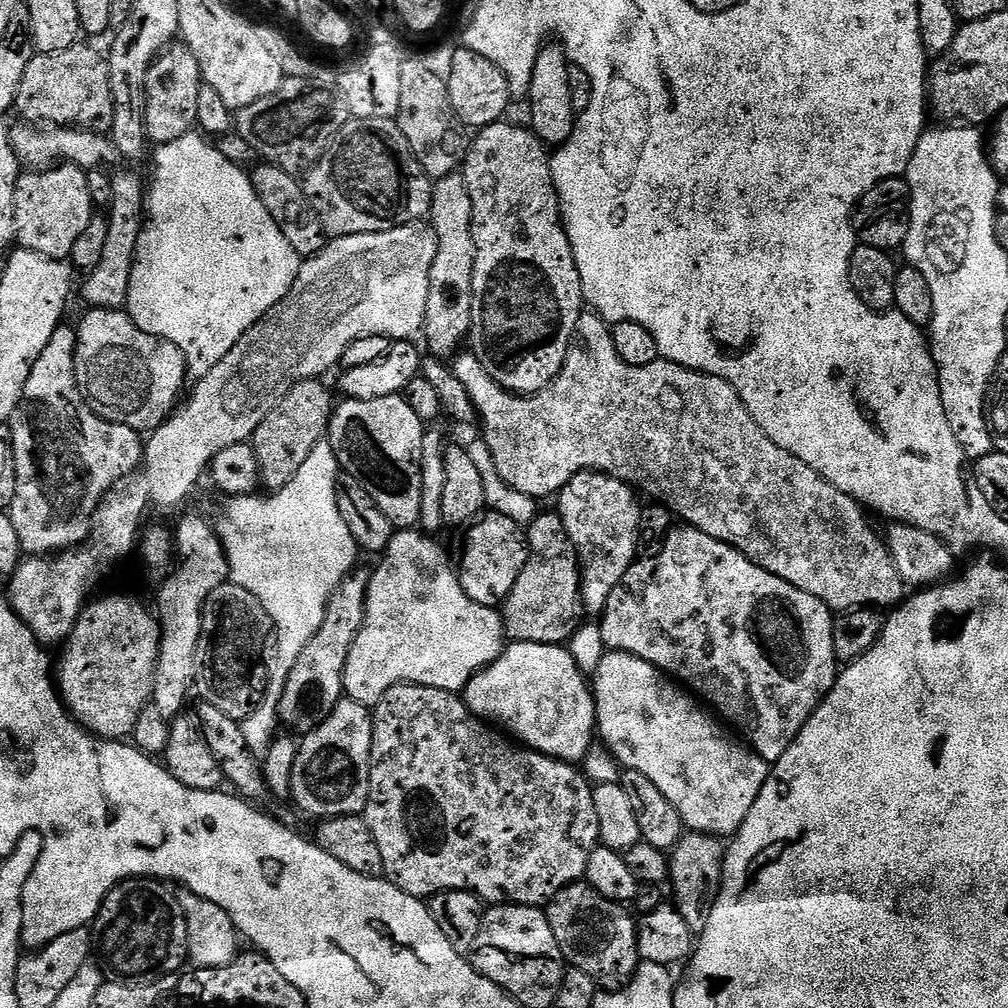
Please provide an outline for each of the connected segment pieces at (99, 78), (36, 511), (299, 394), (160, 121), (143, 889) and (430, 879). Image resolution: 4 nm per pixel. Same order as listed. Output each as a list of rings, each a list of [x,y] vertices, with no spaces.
[[[81,42],[75,44],[70,50],[62,50],[54,54],[41,52],[32,59],[30,66],[26,66],[26,75],[22,78],[15,107],[15,111],[20,112],[21,121],[44,126],[75,126],[101,134],[111,133],[114,122],[114,102],[108,61],[103,55],[99,56],[94,49],[87,48],[86,44]]]
[[[61,326],[26,378],[26,386],[10,421],[16,467],[16,489],[10,515],[18,533],[21,553],[46,556],[81,547],[91,537],[92,518],[105,496],[125,483],[141,467],[144,444],[141,433],[125,424],[115,424],[92,412],[76,381],[76,330]]]
[[[323,379],[299,380],[262,418],[262,426],[252,435],[250,441],[256,461],[260,467],[260,483],[269,493],[275,494],[285,488],[302,470],[302,462],[310,458],[310,450],[314,450],[315,444],[325,439],[328,424],[332,421],[334,411],[334,399],[328,393]]]
[[[183,42],[173,43],[152,61],[146,74],[146,134],[153,145],[174,142],[197,127],[198,90],[202,83],[198,58]]]
[[[151,878],[123,880],[110,890],[110,894],[102,902],[100,914],[94,921],[99,940],[98,952],[100,950],[104,955],[103,963],[105,965],[108,963],[120,975],[117,977],[121,981],[151,982],[159,977],[168,976],[172,972],[181,971],[185,967],[189,959],[188,927],[179,895],[175,891],[172,893],[172,888],[171,883]]]
[[[399,684],[380,699],[372,712],[372,769],[368,801],[362,815],[370,826],[370,834],[374,834],[374,842],[378,842],[378,851],[382,853],[384,876],[411,896],[431,898],[438,892],[473,892],[488,906],[547,905],[552,896],[558,894],[558,890],[584,880],[586,862],[590,862],[590,854],[600,844],[592,789],[588,777],[575,763],[544,756],[541,752],[534,752],[513,742],[495,727],[479,720],[455,692],[438,690],[425,684]]]

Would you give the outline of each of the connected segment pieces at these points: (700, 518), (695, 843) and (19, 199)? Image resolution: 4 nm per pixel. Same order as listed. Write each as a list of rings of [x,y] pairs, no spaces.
[[[586,310],[580,315],[576,337],[572,340],[568,357],[558,378],[554,378],[550,386],[546,386],[541,392],[535,392],[533,396],[518,396],[498,386],[498,382],[494,382],[494,378],[490,378],[490,374],[482,370],[482,362],[478,362],[478,358],[470,350],[461,351],[451,361],[450,367],[458,382],[462,382],[462,386],[466,388],[466,394],[470,394],[472,404],[478,413],[479,423],[484,423],[482,438],[486,446],[490,446],[490,454],[494,454],[494,466],[498,466],[498,474],[502,474],[504,481],[514,490],[522,490],[522,494],[530,494],[537,498],[555,497],[570,482],[570,478],[574,478],[578,473],[605,472],[606,475],[624,481],[641,493],[649,492],[653,501],[663,504],[679,519],[681,516],[684,519],[681,521],[685,525],[702,530],[702,534],[710,534],[710,538],[718,538],[722,542],[732,544],[739,552],[746,554],[746,558],[762,566],[767,572],[782,577],[798,590],[821,600],[826,607],[832,609],[833,613],[848,612],[851,608],[892,610],[905,599],[906,585],[894,566],[892,556],[888,553],[885,537],[881,533],[879,536],[872,529],[872,524],[868,521],[869,513],[865,511],[859,500],[838,490],[813,468],[806,466],[806,462],[794,458],[794,454],[782,450],[782,446],[775,444],[758,426],[758,422],[754,422],[750,410],[746,410],[742,398],[736,393],[734,386],[730,386],[728,380],[711,376],[708,372],[698,372],[694,368],[687,368],[663,358],[650,362],[650,366],[630,366],[622,362],[622,358],[618,358],[618,350],[614,350],[612,329],[597,312]]]
[[[694,831],[685,834],[676,847],[671,849],[668,861],[668,880],[672,884],[673,896],[671,899],[682,918],[686,918],[686,926],[690,926],[694,934],[704,932],[706,922],[710,922],[710,910],[714,910],[724,877],[725,851],[726,844],[721,837]]]
[[[60,162],[43,170],[21,171],[14,190],[15,243],[19,247],[46,258],[68,260],[74,250],[74,241],[81,236],[82,230],[86,230],[93,214],[85,169]]]

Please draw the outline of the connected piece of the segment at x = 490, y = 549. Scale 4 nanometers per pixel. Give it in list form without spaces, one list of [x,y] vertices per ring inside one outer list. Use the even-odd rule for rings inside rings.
[[[491,510],[485,511],[475,522],[467,525],[464,545],[458,556],[458,571],[462,590],[474,602],[487,608],[503,605],[510,590],[518,582],[518,574],[522,574],[524,564],[528,560],[528,545],[521,525],[510,518]]]

